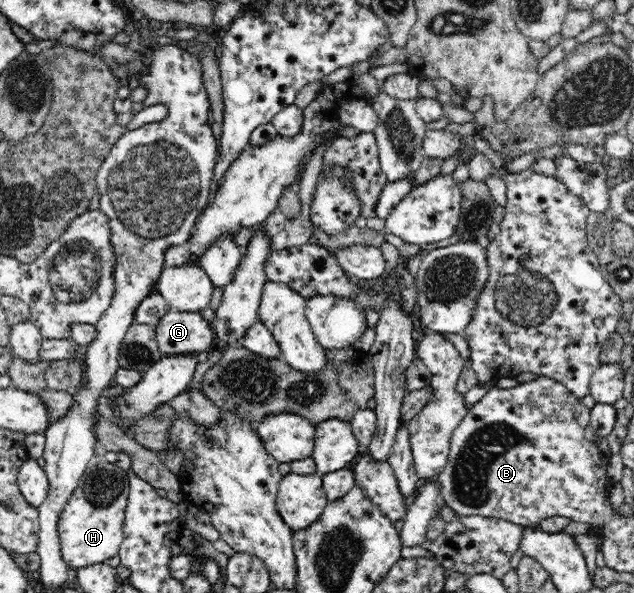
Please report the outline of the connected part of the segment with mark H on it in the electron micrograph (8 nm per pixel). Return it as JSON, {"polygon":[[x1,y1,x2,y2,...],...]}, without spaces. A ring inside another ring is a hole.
{"polygon":[[102,455,94,456,88,469,80,478,71,499,64,505,57,523,61,554,68,567,79,570,106,562,118,553,125,537,123,521,128,496,127,470,108,462]]}

